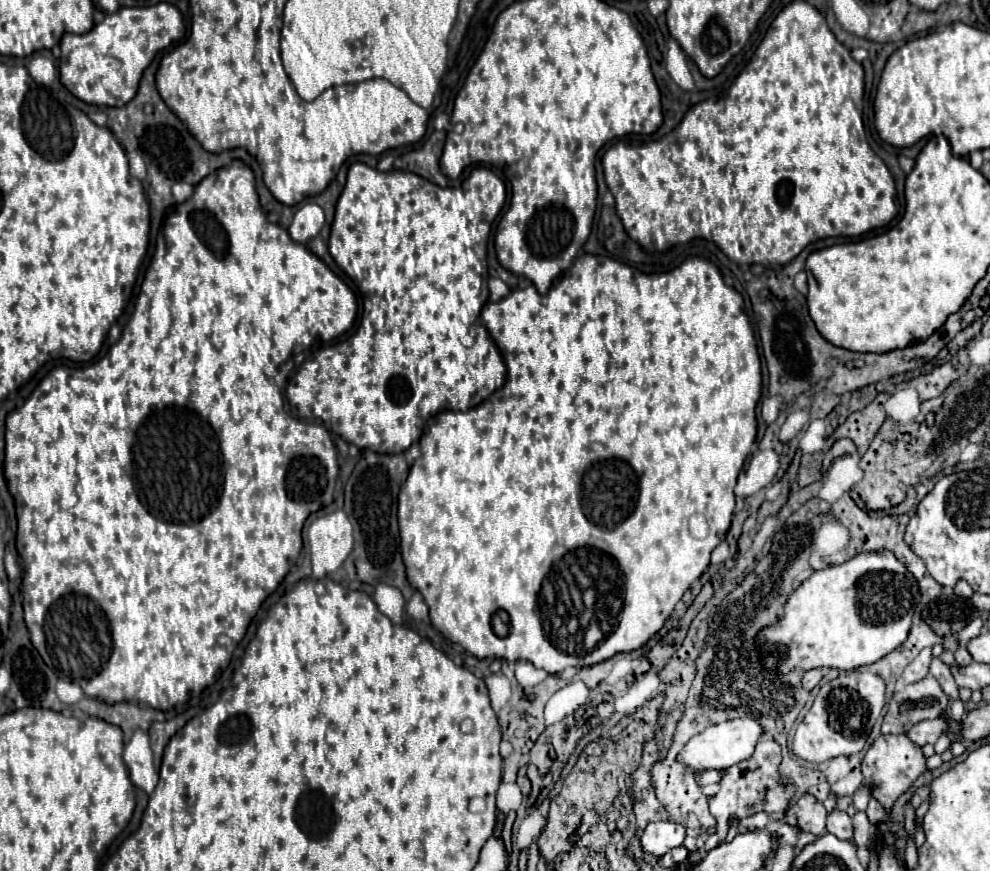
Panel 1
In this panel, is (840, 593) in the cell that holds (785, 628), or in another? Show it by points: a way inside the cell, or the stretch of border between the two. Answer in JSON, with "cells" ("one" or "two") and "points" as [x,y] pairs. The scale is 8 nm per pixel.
{"cells":"one","points":[[811,601]]}

